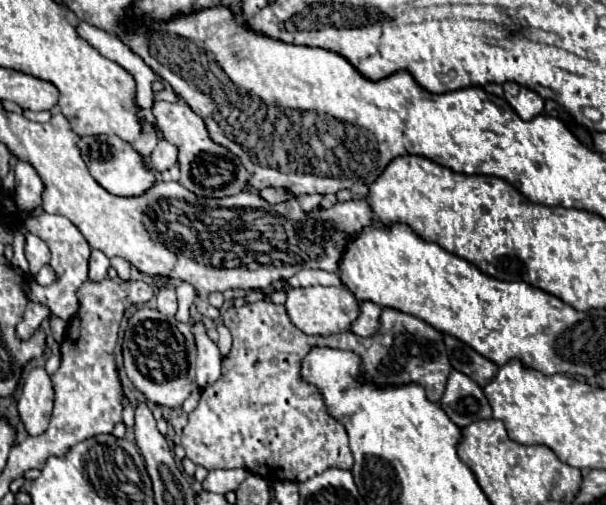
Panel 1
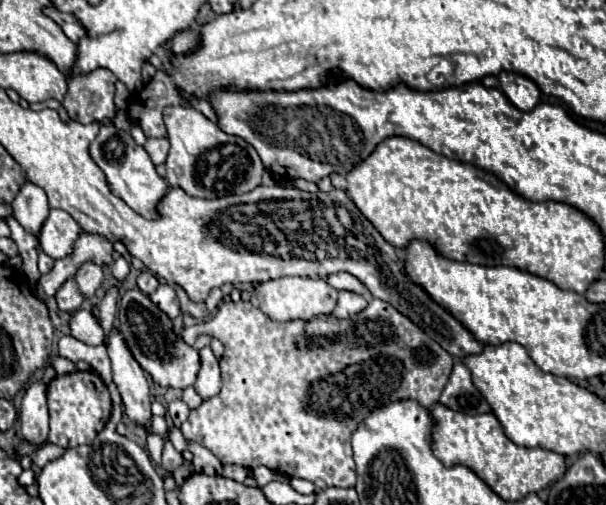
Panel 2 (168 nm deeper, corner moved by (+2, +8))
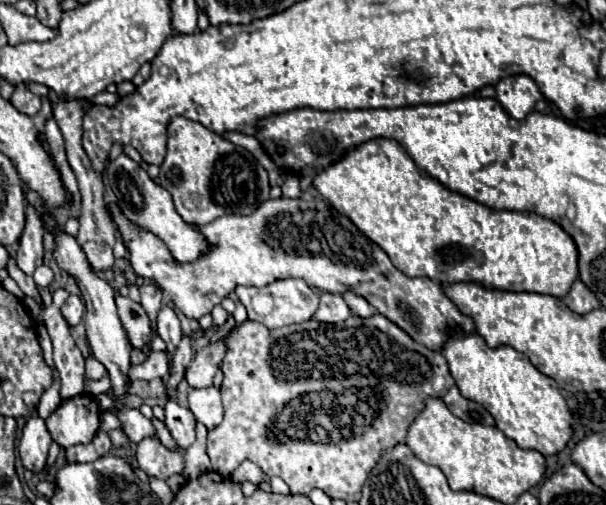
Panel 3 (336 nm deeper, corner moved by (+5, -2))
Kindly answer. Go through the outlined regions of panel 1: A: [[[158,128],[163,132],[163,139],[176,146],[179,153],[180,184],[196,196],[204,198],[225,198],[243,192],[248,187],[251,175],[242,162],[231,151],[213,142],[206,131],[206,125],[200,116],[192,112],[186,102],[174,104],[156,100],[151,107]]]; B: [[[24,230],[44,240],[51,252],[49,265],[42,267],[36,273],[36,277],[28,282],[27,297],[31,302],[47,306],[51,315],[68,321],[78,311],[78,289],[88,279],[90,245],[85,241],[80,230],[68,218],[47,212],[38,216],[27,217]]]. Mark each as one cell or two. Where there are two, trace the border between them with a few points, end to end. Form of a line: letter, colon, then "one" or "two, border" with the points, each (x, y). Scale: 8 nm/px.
A: one
B: two, border (49, 264), (55, 275), (52, 283), (41, 286), (31, 281)

